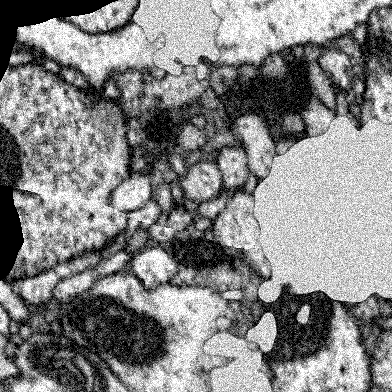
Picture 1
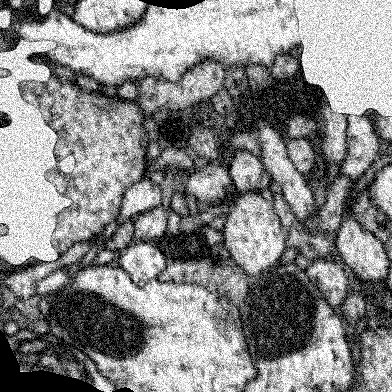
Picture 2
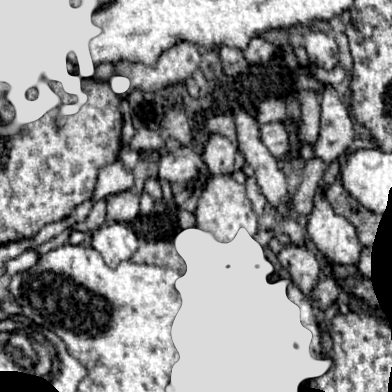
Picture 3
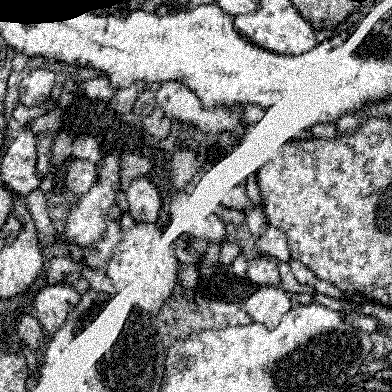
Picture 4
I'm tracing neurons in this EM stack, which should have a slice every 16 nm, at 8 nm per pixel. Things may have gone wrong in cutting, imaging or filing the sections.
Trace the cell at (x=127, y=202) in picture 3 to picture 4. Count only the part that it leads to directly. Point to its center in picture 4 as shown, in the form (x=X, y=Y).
(x=262, y=271)

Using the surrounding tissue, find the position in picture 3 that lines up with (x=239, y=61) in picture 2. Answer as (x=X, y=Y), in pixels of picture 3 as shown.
(x=214, y=44)

